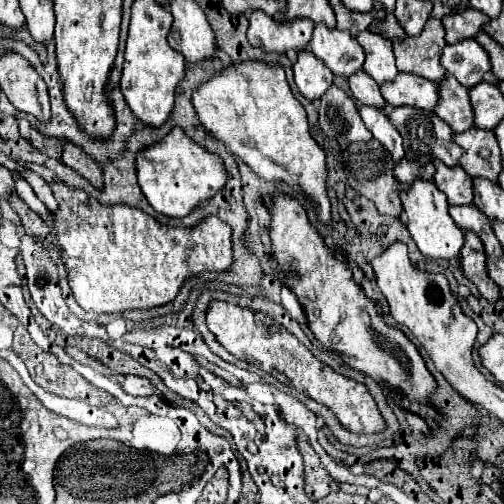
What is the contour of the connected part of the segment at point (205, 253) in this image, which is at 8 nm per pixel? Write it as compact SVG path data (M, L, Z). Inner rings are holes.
M54 184L54 198L60 208L60 226L54 226L52 234L60 246L60 258L68 270L68 284L74 298L86 312L110 314L158 308L170 304L178 296L186 278L204 270L224 272L232 268L232 230L218 218L208 218L194 228L168 228L144 214L140 208L130 208L124 204L104 208L94 198L88 198L80 188Z

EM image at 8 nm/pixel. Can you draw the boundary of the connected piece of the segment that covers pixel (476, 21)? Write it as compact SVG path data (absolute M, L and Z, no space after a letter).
M468 8L462 14L444 16L442 24L444 24L444 30L446 30L446 42L456 44L460 40L474 38L484 28L484 24L488 24L488 20L490 18L486 14L482 14L474 8Z

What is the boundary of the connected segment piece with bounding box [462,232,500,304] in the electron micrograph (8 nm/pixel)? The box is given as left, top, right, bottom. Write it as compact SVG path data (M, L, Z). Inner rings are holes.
M466 232L466 242L462 246L462 272L468 280L474 282L478 292L494 304L500 298L500 288L490 280L486 272L486 254L482 248L482 242L474 232Z

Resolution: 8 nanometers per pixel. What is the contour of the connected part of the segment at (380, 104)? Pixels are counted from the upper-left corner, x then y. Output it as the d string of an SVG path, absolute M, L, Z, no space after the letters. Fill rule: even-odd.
M356 72L354 76L350 76L348 84L350 84L354 98L360 104L372 106L372 108L378 108L378 110L386 110L386 100L380 92L380 86L374 80L370 80L370 76L366 76L366 72Z

